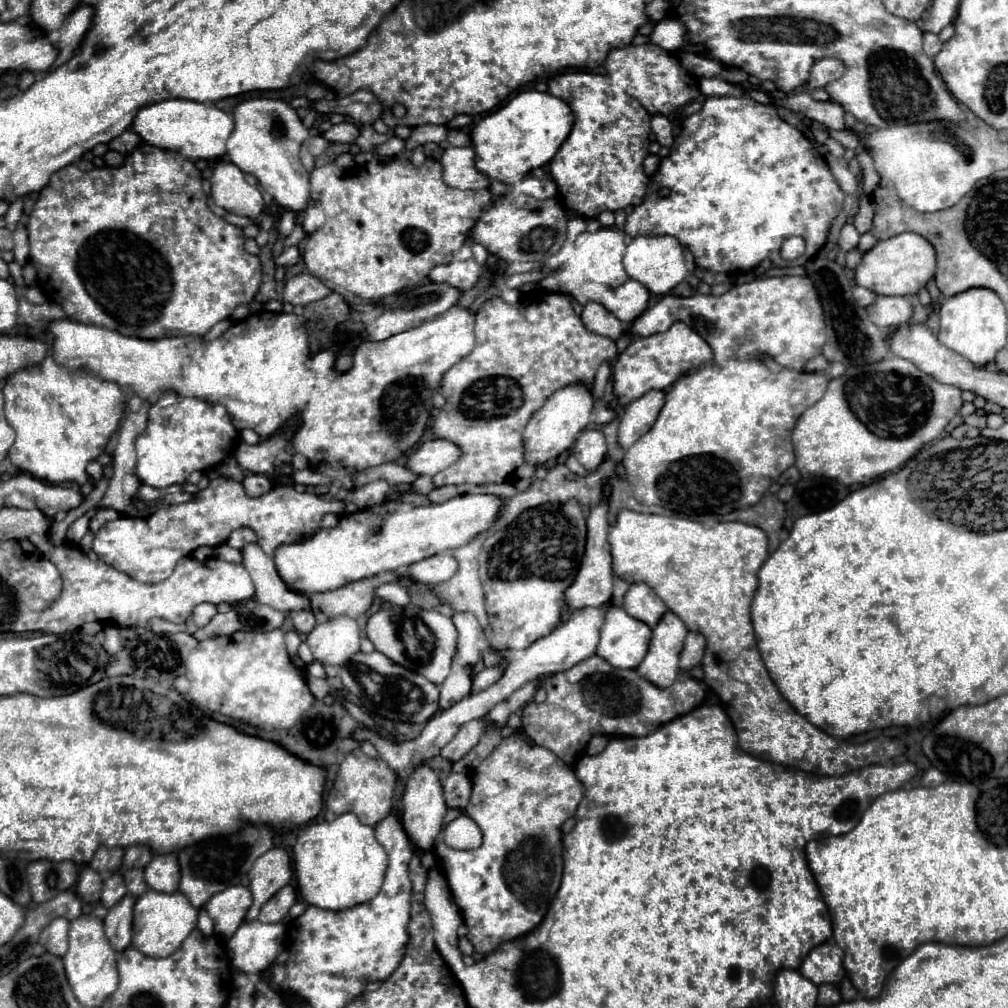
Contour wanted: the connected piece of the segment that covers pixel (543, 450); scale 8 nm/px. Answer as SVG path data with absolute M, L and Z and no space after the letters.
M568 384L546 398L542 408L538 408L524 428L524 448L528 464L544 464L550 458L560 456L568 450L578 434L588 426L594 408L594 396L586 384Z

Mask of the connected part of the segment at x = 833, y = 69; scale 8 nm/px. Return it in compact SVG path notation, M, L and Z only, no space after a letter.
M822 58L812 66L808 88L824 88L828 82L838 80L844 74L844 64L834 58Z

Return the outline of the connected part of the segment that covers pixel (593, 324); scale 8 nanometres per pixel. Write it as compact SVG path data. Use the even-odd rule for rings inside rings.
M590 302L584 306L582 320L590 332L612 338L612 340L618 340L624 330L622 322L614 314L610 314L602 304L596 304L596 302Z

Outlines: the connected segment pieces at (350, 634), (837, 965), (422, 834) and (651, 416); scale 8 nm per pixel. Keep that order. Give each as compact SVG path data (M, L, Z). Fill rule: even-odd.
M334 616L320 622L306 636L306 644L318 662L342 666L352 654L360 652L360 634L352 618Z
M824 942L808 952L806 960L800 966L800 972L816 986L818 984L840 984L846 978L842 960L844 960L842 948L838 944Z
M420 764L418 768L414 768L414 772L406 778L406 788L404 788L404 816L402 816L402 824L404 830L408 832L408 836L412 838L412 842L422 848L422 850L430 850L434 844L434 838L442 826L442 818L446 814L446 802L442 796L442 786L440 780L436 776L436 772L428 766L428 764Z
M650 390L626 406L618 426L618 444L622 450L628 450L644 432L652 428L662 406L664 392L660 390Z

